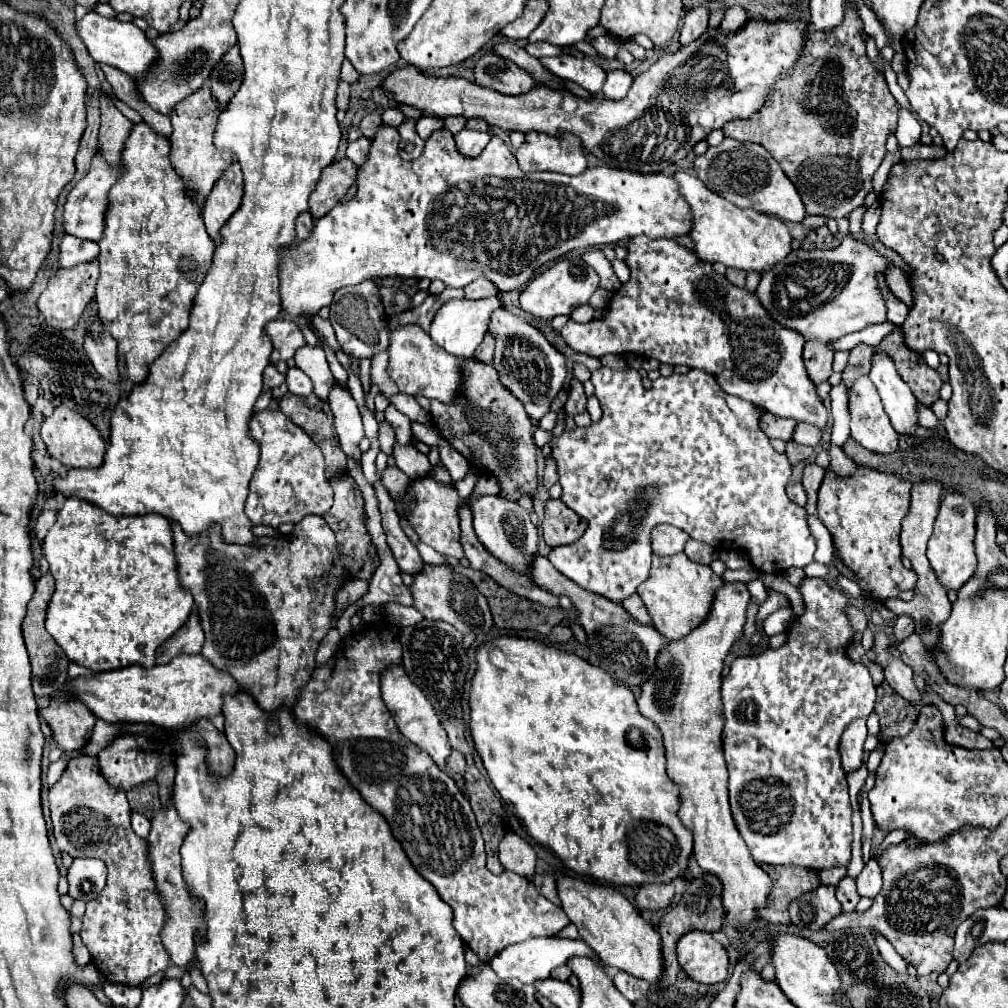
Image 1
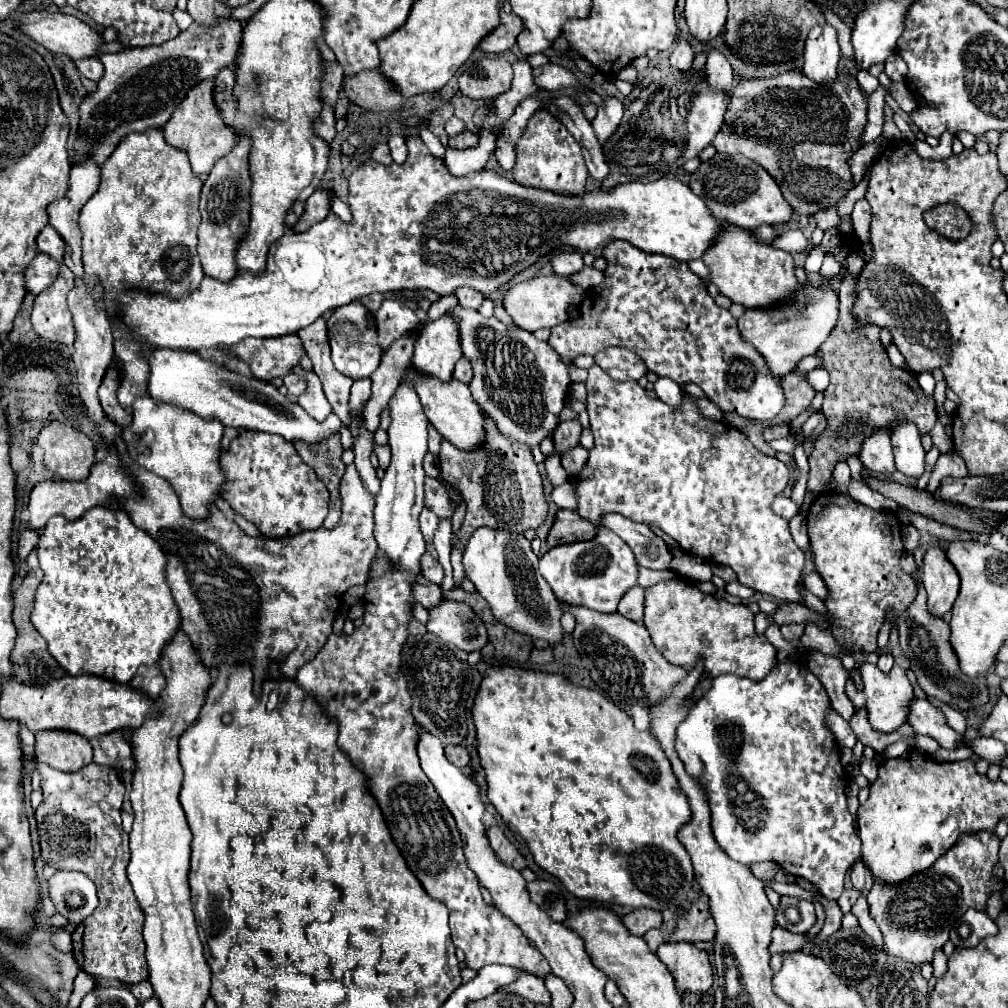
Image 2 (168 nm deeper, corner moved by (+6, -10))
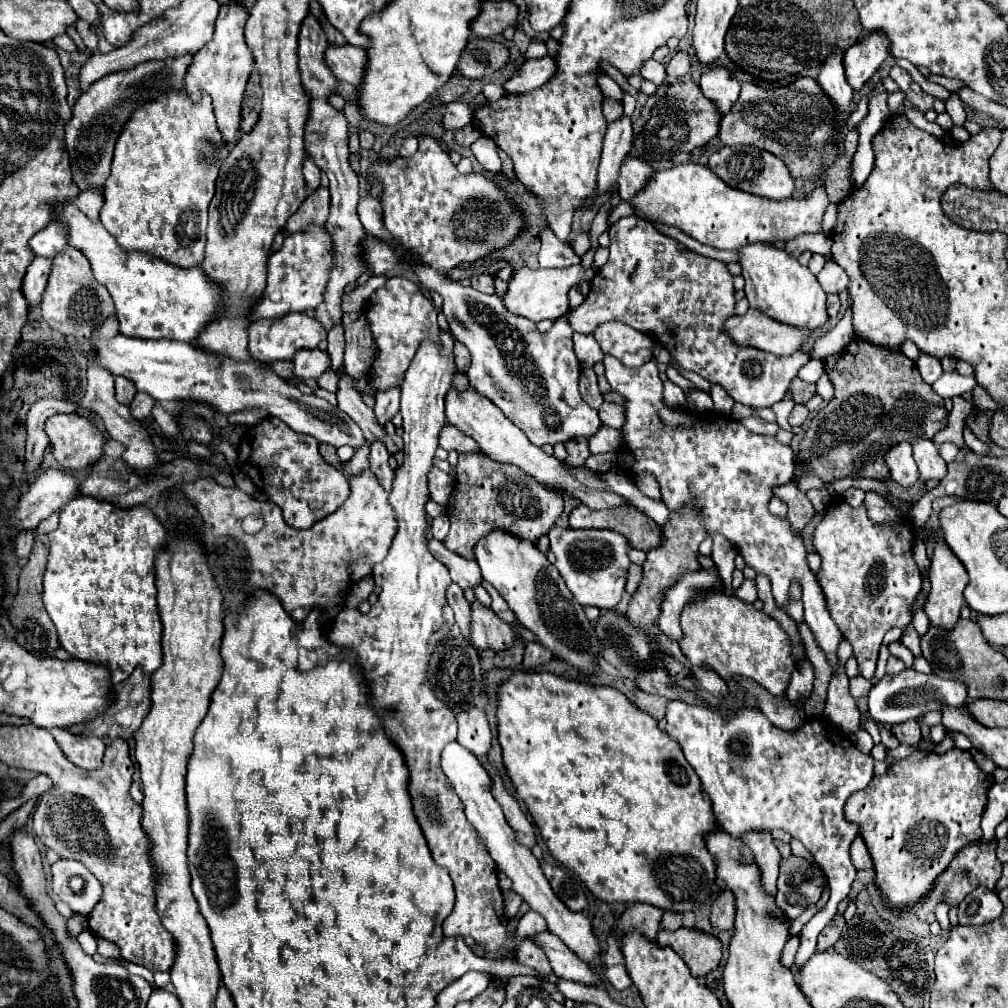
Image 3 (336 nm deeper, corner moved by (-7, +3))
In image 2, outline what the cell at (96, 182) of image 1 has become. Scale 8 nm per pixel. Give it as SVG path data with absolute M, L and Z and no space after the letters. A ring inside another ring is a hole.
M46 228L40 230L40 234L36 236L36 244L38 244L40 254L48 254L56 262L62 262L66 244L64 240L60 240L60 234L56 230L46 230Z

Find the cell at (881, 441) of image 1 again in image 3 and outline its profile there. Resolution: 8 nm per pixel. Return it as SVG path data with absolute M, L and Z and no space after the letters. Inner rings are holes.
M897 443L885 453L885 463L891 471L893 481L897 481L903 487L911 487L919 479L919 471L913 459L913 451L909 443Z

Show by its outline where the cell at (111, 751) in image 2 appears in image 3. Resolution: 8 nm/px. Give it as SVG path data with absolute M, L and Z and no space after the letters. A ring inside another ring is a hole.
M137 667L127 681L113 685L113 693L115 693L115 703L105 711L105 715L99 715L91 723L73 725L71 731L77 733L77 735L91 735L91 733L85 733L83 729L93 729L93 735L103 739L105 745L113 743L113 739L123 739L123 741L133 739L135 731L141 727L141 723L143 723L143 719L145 719L145 715L149 713L149 707L151 707L151 675L145 675L141 671L141 667Z

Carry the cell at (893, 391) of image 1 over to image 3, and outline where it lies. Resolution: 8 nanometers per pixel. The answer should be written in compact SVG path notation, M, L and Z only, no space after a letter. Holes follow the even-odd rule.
M919 435L917 439L911 441L911 447L913 447L913 457L915 457L915 463L919 467L919 475L923 481L945 477L947 463L939 455L939 449L935 447L931 439L925 439Z

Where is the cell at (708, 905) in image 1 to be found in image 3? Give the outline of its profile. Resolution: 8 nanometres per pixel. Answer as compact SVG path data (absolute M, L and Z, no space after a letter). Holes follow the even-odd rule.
M729 889L721 893L711 905L711 925L717 929L733 929L735 919L735 897Z

